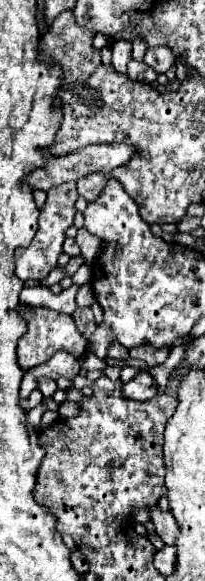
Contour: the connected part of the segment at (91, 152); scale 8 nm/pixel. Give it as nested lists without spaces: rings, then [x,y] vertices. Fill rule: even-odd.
[[[89,144],[85,148],[79,148],[77,152],[69,152],[65,156],[49,156],[49,164],[45,164],[45,168],[37,168],[33,170],[25,182],[33,188],[33,190],[51,190],[59,184],[65,184],[69,180],[79,180],[91,172],[111,172],[113,168],[125,164],[131,156],[135,154],[135,148],[133,146],[127,146],[127,144]]]

